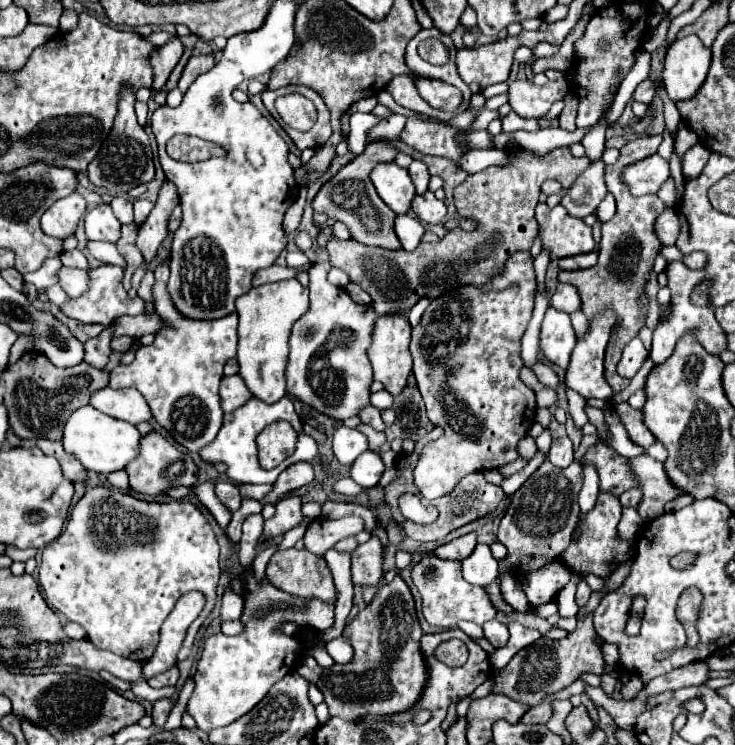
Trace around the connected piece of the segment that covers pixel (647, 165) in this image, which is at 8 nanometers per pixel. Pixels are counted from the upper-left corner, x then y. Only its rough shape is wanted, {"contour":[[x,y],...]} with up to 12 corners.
{"contour":[[662,156],[628,166],[622,176],[634,196],[656,194],[670,178]]}

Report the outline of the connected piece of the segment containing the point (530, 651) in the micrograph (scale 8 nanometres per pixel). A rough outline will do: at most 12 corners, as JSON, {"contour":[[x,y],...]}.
{"contour":[[590,618],[540,638],[500,670],[494,690],[536,706],[604,658]]}

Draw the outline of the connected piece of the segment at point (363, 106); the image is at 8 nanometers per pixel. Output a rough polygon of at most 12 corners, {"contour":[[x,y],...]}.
{"contour":[[376,96],[362,98],[348,112],[370,112],[378,104]]}

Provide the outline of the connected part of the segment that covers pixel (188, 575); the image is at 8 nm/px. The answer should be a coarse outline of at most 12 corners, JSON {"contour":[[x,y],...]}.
{"contour":[[90,488],[44,548],[46,600],[94,646],[152,658],[218,542],[194,504]]}

